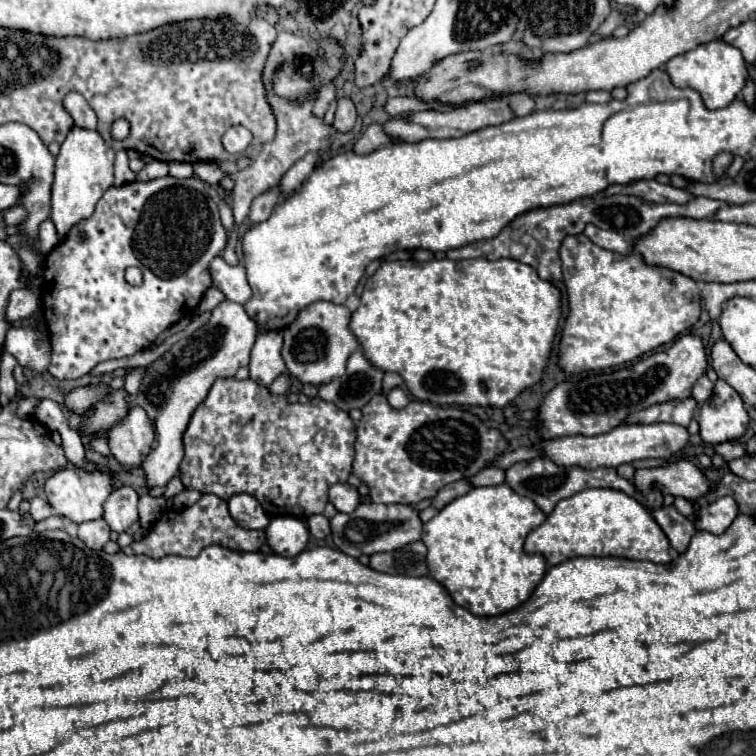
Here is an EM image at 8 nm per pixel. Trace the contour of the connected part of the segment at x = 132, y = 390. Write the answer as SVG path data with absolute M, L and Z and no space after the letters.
M139 366L139 368L133 368L127 376L125 376L125 384L123 384L123 390L129 394L129 396L135 396L139 386L141 386L141 380L145 378L147 374L147 368Z

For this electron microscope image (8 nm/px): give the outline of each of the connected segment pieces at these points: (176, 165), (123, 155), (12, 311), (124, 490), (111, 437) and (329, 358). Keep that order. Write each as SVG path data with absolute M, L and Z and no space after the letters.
M171 162L169 164L169 176L175 178L191 178L193 176L193 166L185 162Z
M119 150L117 156L115 156L115 186L129 184L135 178L137 178L135 172L129 168L129 156L127 156L127 152Z
M17 288L9 296L9 306L7 306L7 312L5 312L5 320L15 324L19 320L35 316L37 312L39 312L39 298L33 292L29 292L27 288Z
M121 486L113 490L107 502L103 504L105 508L103 518L109 524L109 528L115 532L125 532L131 524L135 524L139 520L137 502L139 496L131 486Z
M131 406L107 432L111 454L129 468L141 464L141 458L151 450L153 438L153 424L141 406Z
M315 302L299 312L295 322L283 330L283 360L291 376L309 384L325 384L345 374L347 358L359 348L355 334L349 330L351 312L347 306L333 302Z

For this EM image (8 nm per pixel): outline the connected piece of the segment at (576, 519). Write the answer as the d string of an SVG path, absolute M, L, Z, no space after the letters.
M587 488L573 494L573 498L565 498L565 502L557 502L547 520L529 532L525 552L541 554L549 566L575 556L619 556L655 564L671 562L669 540L651 512L633 496L613 488Z

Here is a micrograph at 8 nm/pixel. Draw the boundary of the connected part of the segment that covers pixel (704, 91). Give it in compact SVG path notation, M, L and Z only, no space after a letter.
M723 40L705 42L705 44L697 46L695 50L689 50L685 54L669 60L665 64L665 70L667 70L673 86L677 86L677 88L689 86L689 88L697 90L709 110L717 110L717 108L731 104L739 96L739 92L747 80L747 68L745 68L745 60L743 60L741 52Z

